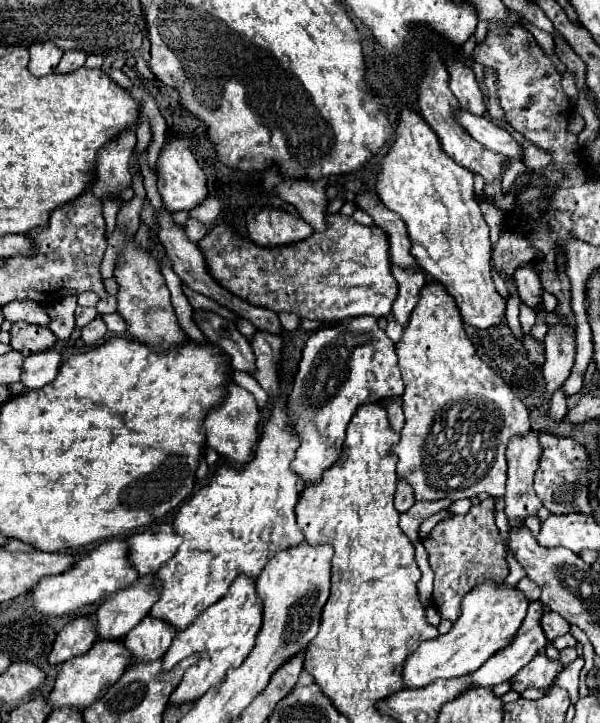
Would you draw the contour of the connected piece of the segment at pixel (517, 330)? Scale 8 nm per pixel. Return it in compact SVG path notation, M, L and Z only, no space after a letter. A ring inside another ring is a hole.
M507 282L507 288L511 290L511 298L507 300L507 316L505 318L507 318L507 324L513 330L515 338L523 340L523 330L521 330L521 322L519 322L519 304L521 304L521 298L517 296L517 288L511 282Z

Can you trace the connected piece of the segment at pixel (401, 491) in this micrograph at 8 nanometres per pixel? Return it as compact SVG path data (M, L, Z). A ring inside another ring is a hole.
M399 478L397 492L395 492L395 508L397 508L397 512L407 512L413 504L415 504L415 494L413 494L411 486L403 478Z

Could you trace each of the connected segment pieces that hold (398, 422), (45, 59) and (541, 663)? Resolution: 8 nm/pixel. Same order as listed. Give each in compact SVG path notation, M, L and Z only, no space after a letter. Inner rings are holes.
M393 400L387 404L387 412L389 412L389 420L391 420L391 426L395 432L399 432L405 424L405 416L403 416L403 410L401 410L401 400Z
M33 44L29 48L29 72L33 76L47 76L51 72L55 72L63 50L59 50L55 44Z
M537 654L511 678L511 688L517 692L523 692L525 688L549 688L561 670L563 664L559 660L549 660L545 654Z

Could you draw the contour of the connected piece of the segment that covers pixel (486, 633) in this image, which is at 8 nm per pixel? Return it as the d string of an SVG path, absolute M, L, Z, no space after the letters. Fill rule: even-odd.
M487 580L479 586L475 586L461 604L461 616L453 624L453 628L437 636L435 640L423 642L405 662L403 678L407 688L421 688L437 678L455 678L471 674L475 668L481 668L493 654L507 648L517 630L521 628L521 622L527 614L529 600L521 590L515 586L509 586L505 582Z

